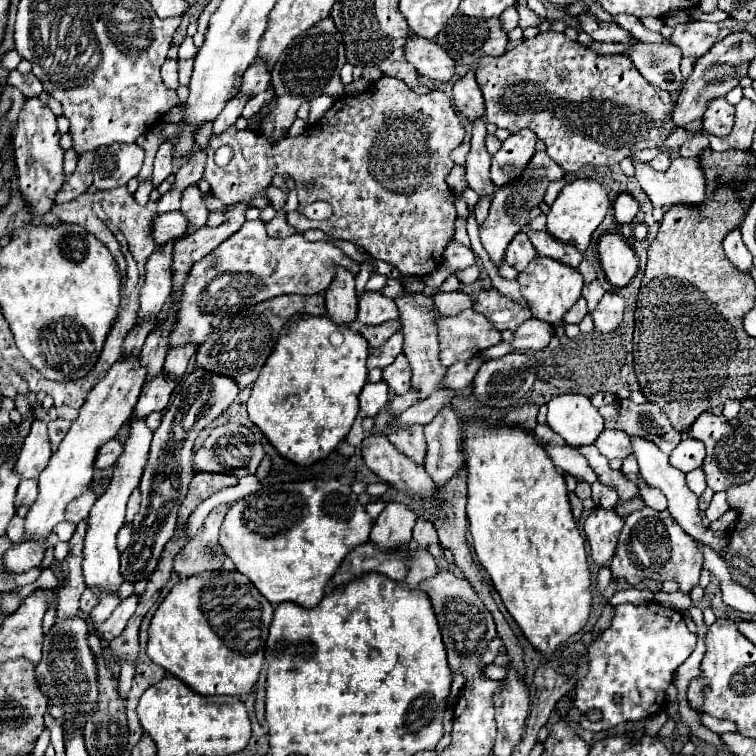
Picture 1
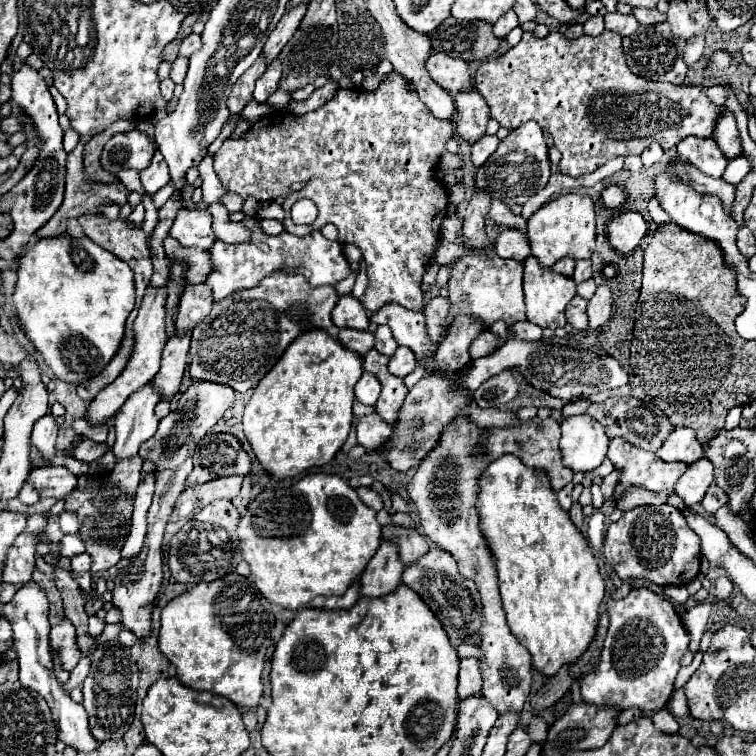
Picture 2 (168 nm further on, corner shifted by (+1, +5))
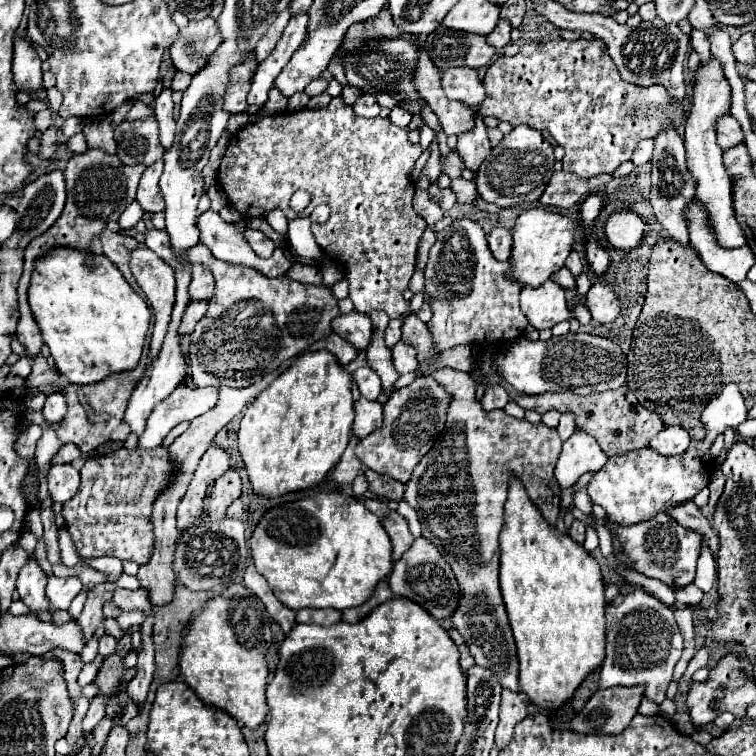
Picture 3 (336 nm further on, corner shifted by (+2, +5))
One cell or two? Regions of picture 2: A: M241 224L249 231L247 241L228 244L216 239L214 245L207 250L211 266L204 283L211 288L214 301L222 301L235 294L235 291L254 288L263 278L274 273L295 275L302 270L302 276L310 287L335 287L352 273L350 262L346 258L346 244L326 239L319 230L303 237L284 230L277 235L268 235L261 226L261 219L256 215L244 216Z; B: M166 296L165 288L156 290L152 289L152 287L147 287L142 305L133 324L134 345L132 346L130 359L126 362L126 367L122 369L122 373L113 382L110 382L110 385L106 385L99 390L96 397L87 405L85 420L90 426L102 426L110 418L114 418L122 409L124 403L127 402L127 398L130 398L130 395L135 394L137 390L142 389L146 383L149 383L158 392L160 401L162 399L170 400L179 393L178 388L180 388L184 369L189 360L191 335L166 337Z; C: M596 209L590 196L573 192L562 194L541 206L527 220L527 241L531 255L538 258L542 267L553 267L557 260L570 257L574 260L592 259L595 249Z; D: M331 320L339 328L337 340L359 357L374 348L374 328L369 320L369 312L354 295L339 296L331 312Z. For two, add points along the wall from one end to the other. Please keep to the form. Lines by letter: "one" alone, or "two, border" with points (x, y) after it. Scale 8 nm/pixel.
A: one
B: two, border (169, 338), (162, 348), (159, 368), (149, 382)
C: one
D: two, border (371, 328), (355, 329), (341, 327), (339, 329)

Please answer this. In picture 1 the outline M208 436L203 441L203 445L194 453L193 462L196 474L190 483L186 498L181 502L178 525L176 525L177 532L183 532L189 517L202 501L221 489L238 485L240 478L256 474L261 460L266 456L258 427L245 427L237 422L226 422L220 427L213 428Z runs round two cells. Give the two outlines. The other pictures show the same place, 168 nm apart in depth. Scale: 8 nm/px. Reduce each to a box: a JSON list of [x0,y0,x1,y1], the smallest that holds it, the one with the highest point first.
[[194,422,265,478],[176,474,240,532]]

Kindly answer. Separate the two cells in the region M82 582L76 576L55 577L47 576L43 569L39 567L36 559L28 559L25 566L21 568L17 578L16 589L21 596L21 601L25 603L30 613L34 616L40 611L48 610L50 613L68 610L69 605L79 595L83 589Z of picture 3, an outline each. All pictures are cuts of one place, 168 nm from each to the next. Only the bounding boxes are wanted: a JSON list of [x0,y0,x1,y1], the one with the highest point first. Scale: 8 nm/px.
[[16,559,48,616],[45,576,83,612]]

